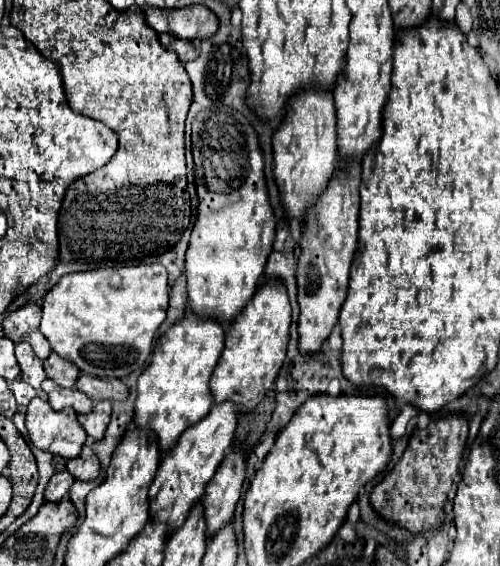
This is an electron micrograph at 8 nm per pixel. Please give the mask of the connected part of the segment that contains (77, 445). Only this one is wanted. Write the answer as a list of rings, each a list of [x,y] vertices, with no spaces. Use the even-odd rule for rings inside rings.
[[[39,397],[29,403],[25,423],[29,429],[29,439],[35,447],[65,459],[77,457],[87,439],[85,429],[77,423],[77,413],[73,409],[55,411]]]

